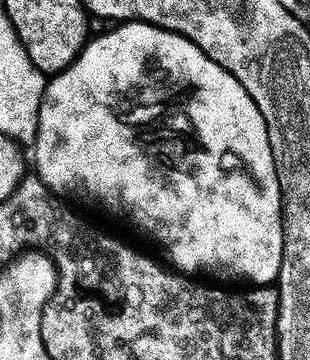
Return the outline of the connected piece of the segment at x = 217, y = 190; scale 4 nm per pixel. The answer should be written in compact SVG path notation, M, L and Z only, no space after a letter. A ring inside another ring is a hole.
M124 22L105 36L89 39L84 53L65 72L48 80L40 111L38 138L34 145L36 168L40 181L61 198L85 196L96 204L109 204L128 216L144 223L144 228L168 251L167 263L177 273L189 278L217 276L220 280L245 280L248 286L272 286L280 279L284 257L284 211L282 190L274 166L274 150L270 150L270 134L262 110L254 106L254 98L246 94L242 82L234 78L218 62L209 58L201 48L184 36L174 34L153 24Z

